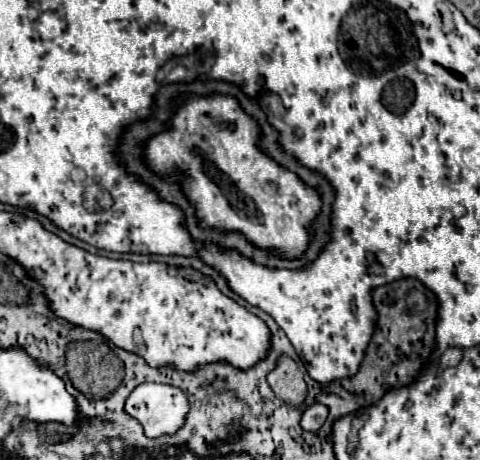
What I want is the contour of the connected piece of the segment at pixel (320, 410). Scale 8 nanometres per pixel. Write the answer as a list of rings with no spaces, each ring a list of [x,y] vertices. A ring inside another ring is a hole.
[[[314,404],[310,408],[304,410],[304,428],[310,428],[312,432],[320,430],[320,426],[326,422],[328,418],[328,408],[324,404]]]

